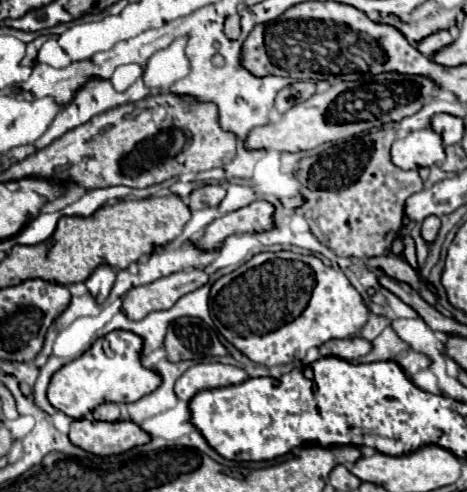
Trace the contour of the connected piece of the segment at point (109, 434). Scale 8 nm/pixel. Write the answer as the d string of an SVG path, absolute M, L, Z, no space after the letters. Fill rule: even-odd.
M76 419L70 427L70 441L94 455L118 455L136 445L150 441L146 431L140 431L132 421L94 421L94 419Z

